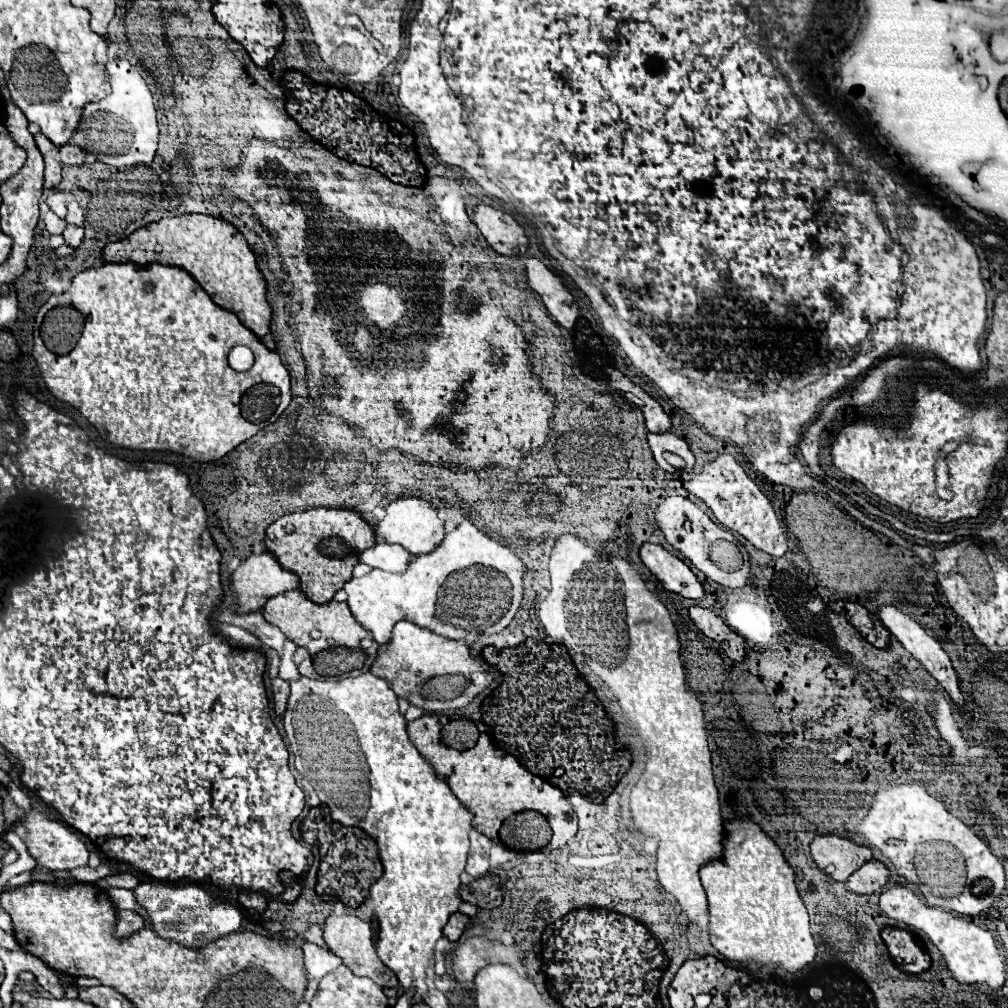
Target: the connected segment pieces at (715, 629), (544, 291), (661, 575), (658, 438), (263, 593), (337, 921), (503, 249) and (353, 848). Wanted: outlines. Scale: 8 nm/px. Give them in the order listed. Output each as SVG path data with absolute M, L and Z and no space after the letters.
M690 606L688 612L690 612L690 618L696 624L696 628L702 630L708 638L718 640L720 646L724 646L724 648L732 646L732 652L730 652L732 660L744 658L744 652L746 652L744 640L734 630L730 630L730 626L722 618L718 618L712 610L702 608L702 606Z
M538 258L526 260L526 280L528 286L542 296L542 302L554 320L566 330L572 330L578 318L578 306L574 306L574 298L564 288L562 280L552 274Z
M646 542L640 548L640 558L666 590L694 600L704 596L704 588L696 574L678 556L670 554L660 544Z
M670 430L668 432L660 432L660 434L648 432L648 444L650 444L650 450L652 450L658 466L664 468L666 472L674 472L674 466L664 456L666 452L672 452L672 454L680 456L688 464L688 468L694 466L694 454L690 452L688 444L680 436L676 436L674 432L670 432Z
M270 552L248 556L232 574L232 586L236 590L238 614L250 614L262 610L268 598L296 590L298 576L280 568Z
M330 914L326 918L326 926L324 926L324 940L328 944L328 948L338 956L342 958L342 962L356 974L356 976L368 976L370 980L374 980L378 986L396 986L396 976L384 966L384 962L380 962L378 954L376 954L376 948L374 948L374 940L372 940L372 930L370 930L370 924L360 920L358 916L350 916L350 914L342 914L342 916L336 916L336 914Z
M486 204L466 206L466 212L498 254L520 256L526 252L528 238L520 224L510 214Z
M326 804L310 808L308 816L300 824L300 834L306 844L312 844L320 852L318 884L316 892L326 902L344 902L346 906L360 906L368 898L368 888L382 876L382 864L378 858L376 842L362 828L346 828L332 820Z

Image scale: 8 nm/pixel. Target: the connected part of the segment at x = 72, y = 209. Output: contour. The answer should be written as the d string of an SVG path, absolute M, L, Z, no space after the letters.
M70 202L70 204L68 204L66 222L68 222L68 224L76 224L76 226L82 226L82 222L84 222L84 214L82 214L82 208L78 206L78 202Z

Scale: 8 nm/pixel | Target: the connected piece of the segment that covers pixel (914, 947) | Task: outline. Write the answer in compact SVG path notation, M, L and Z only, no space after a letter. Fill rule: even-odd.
M884 928L882 940L890 952L890 958L900 966L902 972L920 974L930 968L930 956L912 932L900 928Z

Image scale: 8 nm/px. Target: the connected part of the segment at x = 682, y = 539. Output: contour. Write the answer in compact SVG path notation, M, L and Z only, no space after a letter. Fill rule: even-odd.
M668 496L664 498L658 506L656 506L656 526L662 530L664 538L668 540L668 544L672 544L674 550L678 550L686 560L690 560L706 578L718 582L720 586L728 586L728 588L742 588L748 582L748 566L740 568L736 574L724 574L720 568L716 568L710 558L708 558L708 546L716 540L716 538L734 538L732 532L724 530L722 526L718 526L716 522L710 520L710 516L700 510L696 504L692 504L688 498L682 496Z

